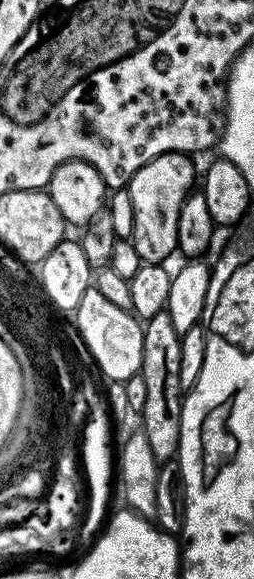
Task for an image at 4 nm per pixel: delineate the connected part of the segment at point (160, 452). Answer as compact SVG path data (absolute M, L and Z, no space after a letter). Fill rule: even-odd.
M167 310L154 314L144 324L140 372L146 382L146 406L142 413L142 430L150 438L150 450L154 450L160 462L171 461L177 455L180 443L180 415L184 405L180 386L181 339L182 334L174 326Z

